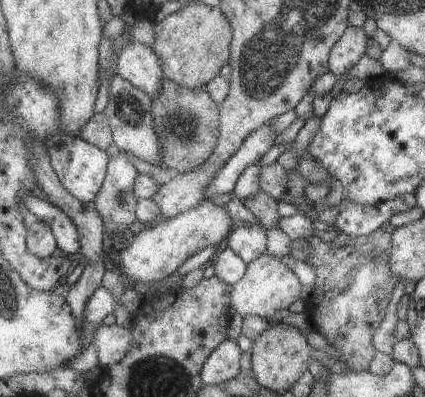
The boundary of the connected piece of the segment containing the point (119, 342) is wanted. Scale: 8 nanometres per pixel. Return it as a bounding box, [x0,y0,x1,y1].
[91,324,132,369]

